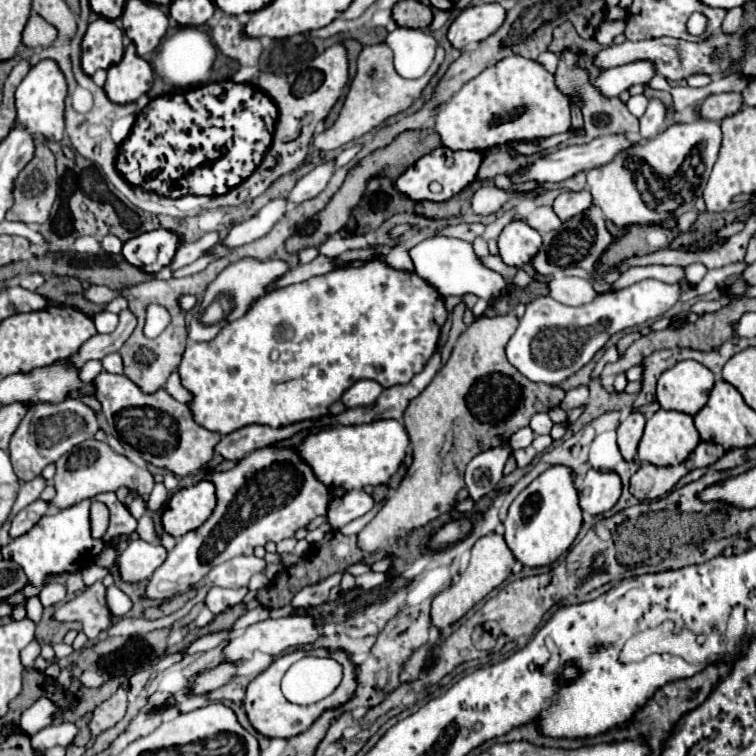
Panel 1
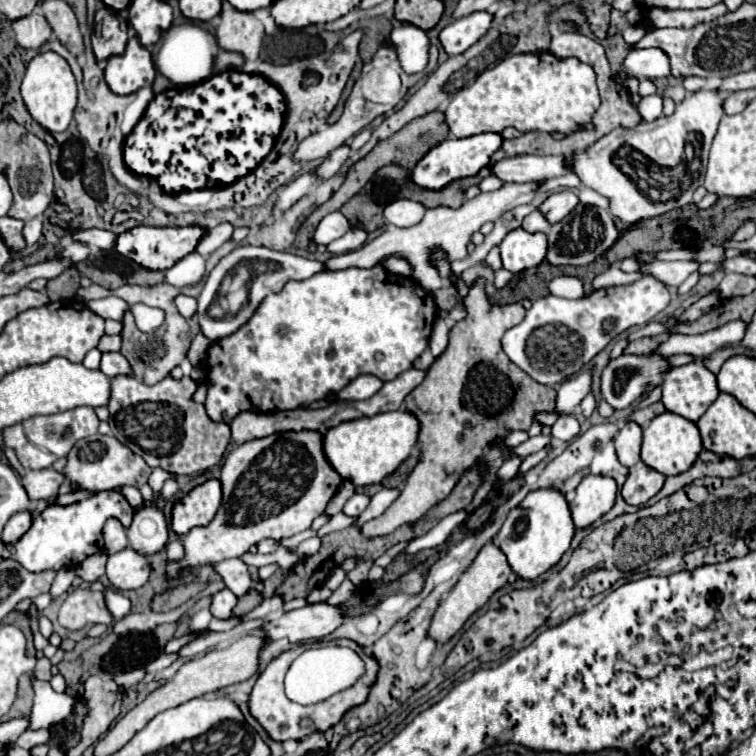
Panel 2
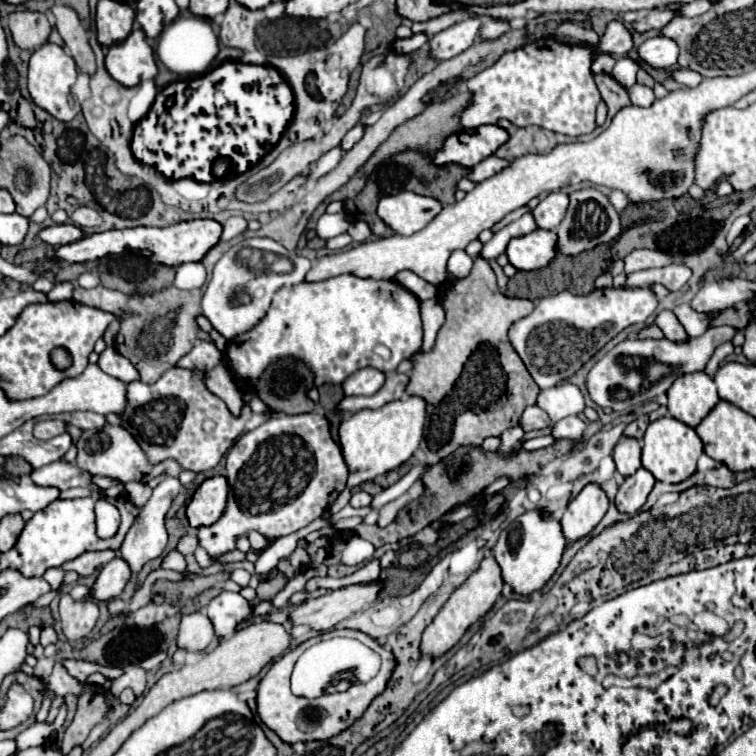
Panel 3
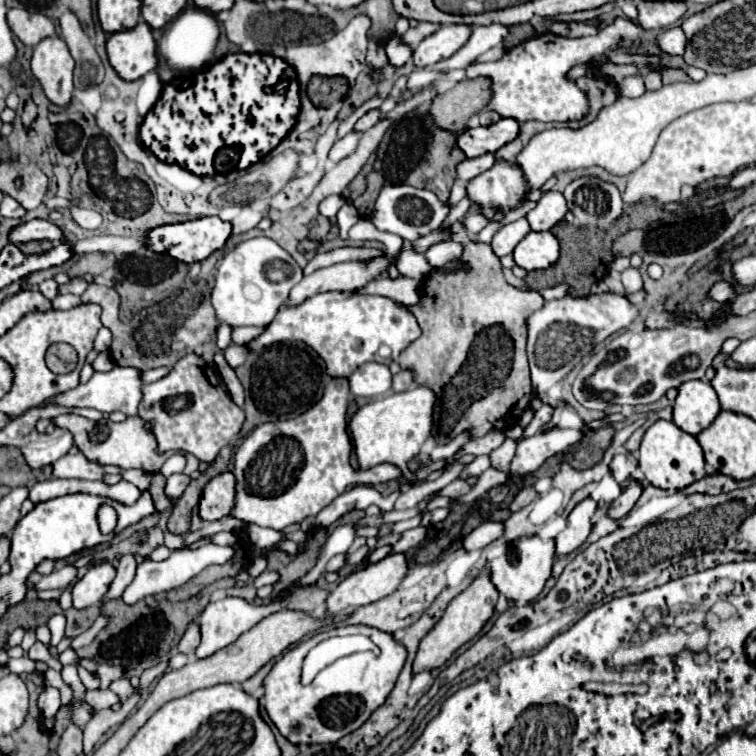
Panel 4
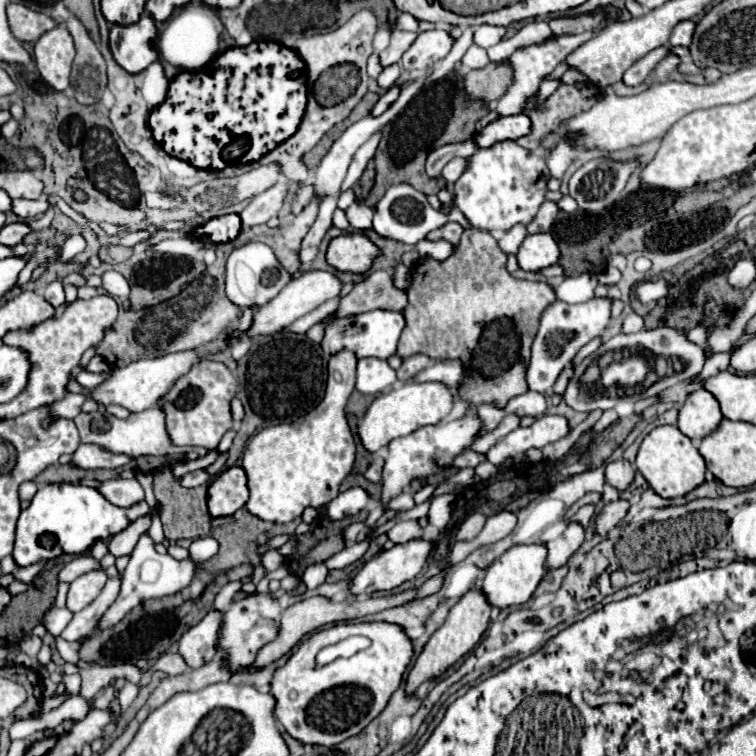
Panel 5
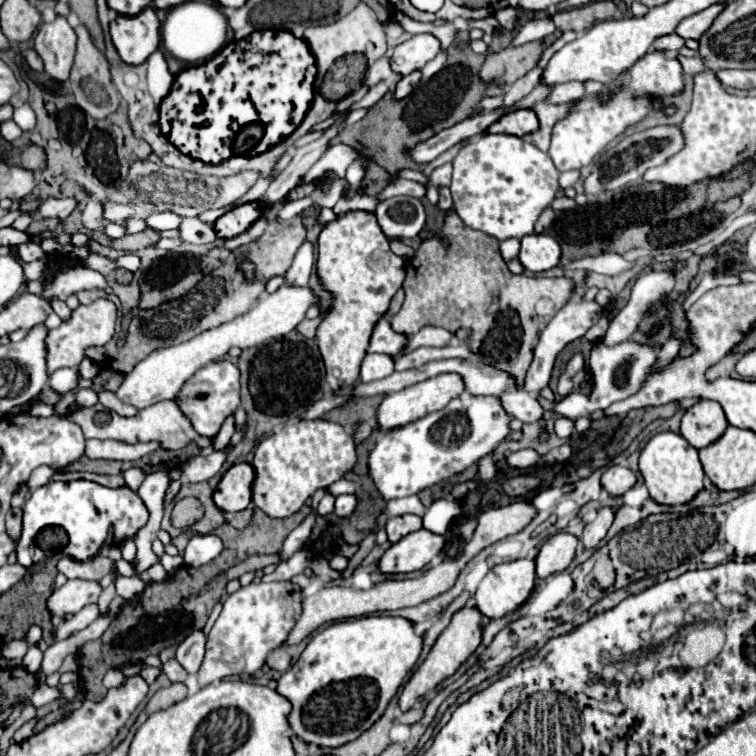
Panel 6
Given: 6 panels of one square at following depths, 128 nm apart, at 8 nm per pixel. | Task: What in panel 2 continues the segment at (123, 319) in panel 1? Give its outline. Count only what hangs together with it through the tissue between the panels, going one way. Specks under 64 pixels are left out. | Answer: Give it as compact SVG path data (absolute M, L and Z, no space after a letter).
M102 336L100 344L98 344L98 350L100 352L118 352L120 350L120 336Z

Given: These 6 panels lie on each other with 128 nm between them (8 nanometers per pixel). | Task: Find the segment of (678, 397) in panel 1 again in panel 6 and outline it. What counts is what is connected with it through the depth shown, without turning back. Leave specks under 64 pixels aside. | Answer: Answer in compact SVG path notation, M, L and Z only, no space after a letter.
M700 400L686 410L680 434L690 442L690 446L700 450L716 442L726 428L728 420L722 406L714 400Z

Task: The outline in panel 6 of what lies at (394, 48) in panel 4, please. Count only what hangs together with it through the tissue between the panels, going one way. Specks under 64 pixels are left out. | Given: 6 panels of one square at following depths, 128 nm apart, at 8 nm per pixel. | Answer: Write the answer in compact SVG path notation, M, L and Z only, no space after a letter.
M380 82L380 84L376 84L364 98L362 98L362 102L360 102L360 106L364 106L364 108L370 108L370 106L374 106L384 94L388 92L388 86L384 84L384 82Z

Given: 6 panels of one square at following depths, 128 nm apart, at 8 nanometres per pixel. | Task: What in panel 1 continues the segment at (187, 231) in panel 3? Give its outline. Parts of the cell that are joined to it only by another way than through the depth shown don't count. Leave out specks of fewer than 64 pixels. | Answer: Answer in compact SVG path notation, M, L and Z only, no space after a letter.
M160 228L126 240L122 254L132 266L148 274L156 274L160 268L172 262L178 246L180 246L178 234Z

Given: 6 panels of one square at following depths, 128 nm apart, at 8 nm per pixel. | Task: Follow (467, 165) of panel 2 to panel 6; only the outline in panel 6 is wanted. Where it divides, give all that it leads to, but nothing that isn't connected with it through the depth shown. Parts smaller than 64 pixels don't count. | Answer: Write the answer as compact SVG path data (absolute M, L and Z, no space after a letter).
M516 110L500 120L496 120L488 132L502 132L502 134L512 134L512 136L524 136L530 134L538 128L538 118L534 110Z

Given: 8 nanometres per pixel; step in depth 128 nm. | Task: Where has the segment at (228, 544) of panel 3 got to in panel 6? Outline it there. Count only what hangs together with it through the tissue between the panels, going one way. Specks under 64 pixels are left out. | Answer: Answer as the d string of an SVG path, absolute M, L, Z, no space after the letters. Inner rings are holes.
M354 210L342 216L336 216L332 222L326 222L322 232L318 234L316 272L322 282L322 288L328 290L332 296L332 304L316 330L316 342L324 360L324 368L328 372L328 384L332 390L340 390L340 388L352 386L360 376L360 364L362 364L362 358L366 356L372 328L380 318L386 316L392 296L404 282L404 260L390 250L388 238L384 236L376 220L376 214L366 210ZM326 420L288 422L280 432L260 440L258 448L254 450L254 504L270 518L288 518L298 512L318 488L326 488L340 480L354 468L354 464L356 448L352 436L346 434L340 424Z

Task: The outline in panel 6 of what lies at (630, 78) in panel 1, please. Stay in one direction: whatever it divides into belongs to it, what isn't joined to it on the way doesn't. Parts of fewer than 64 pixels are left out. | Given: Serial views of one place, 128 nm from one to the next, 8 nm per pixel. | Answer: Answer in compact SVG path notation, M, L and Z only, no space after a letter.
M716 2L716 4L708 6L706 10L694 14L694 16L684 18L684 20L678 24L676 34L680 34L680 36L686 38L686 40L688 40L688 38L696 38L696 40L698 40L698 38L712 26L712 20L716 20L716 16L718 16L724 8L726 8L726 4Z

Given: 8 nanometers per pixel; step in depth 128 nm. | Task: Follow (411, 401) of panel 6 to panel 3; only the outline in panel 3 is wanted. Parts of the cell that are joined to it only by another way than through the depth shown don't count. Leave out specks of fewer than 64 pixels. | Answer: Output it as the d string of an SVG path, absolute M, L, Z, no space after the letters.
M420 396L400 398L376 410L360 410L348 414L340 424L340 448L348 464L349 476L346 488L330 504L323 518L330 519L344 508L346 503L349 504L352 486L358 486L366 480L374 480L376 476L386 474L388 470L394 470L406 460L410 460L424 436L424 424L426 424L426 404L424 398Z

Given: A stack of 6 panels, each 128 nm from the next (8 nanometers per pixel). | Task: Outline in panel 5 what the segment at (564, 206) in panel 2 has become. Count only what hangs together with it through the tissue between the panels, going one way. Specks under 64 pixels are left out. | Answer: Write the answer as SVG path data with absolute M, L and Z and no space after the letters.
M546 200L540 206L538 216L532 220L532 224L528 224L528 234L538 234L538 232L548 232L548 230L551 230L551 226L556 222L556 214L558 214L556 202Z

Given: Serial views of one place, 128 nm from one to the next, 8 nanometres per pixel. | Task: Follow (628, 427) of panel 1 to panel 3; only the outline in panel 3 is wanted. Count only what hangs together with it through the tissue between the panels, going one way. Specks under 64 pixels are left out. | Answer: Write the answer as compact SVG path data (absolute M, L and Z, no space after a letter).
M622 438L616 448L614 448L614 464L616 470L626 478L634 474L642 464L640 464L640 442L634 438Z

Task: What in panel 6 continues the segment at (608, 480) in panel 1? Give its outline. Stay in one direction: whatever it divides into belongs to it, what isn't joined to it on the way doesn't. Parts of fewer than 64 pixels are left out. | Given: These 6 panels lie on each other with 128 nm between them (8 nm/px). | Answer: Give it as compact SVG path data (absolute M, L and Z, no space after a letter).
M568 532L550 536L542 544L542 548L536 556L536 576L546 578L550 574L566 570L570 566L570 562L574 560L576 544L578 544L578 538Z

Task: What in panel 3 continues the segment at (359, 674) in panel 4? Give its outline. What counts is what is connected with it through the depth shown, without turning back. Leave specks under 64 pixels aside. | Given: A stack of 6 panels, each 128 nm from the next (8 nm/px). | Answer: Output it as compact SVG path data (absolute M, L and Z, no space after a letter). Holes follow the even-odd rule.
M332 630L332 632L324 632L324 634L320 634L320 636L312 638L312 640L302 642L300 646L296 646L294 650L286 652L284 656L280 656L278 660L272 662L270 670L266 672L266 676L258 684L258 698L256 698L256 702L258 702L258 716L262 718L262 722L270 730L274 730L288 744L294 744L294 742L310 742L310 740L328 740L332 736L338 736L346 728L350 728L366 712L366 708L370 706L370 702L376 696L380 696L380 692L384 692L384 688L386 688L386 684L388 684L388 680L390 680L390 676L394 672L394 666L396 666L396 660L392 656L392 652L388 652L386 646L380 646L374 638L370 638L368 634L364 634L360 630ZM332 636L358 638L360 642L364 642L366 646L370 646L372 650L376 650L382 656L382 668L380 668L380 672L372 680L368 680L366 684L350 686L344 692L322 694L318 698L302 698L302 696L292 694L292 690L290 690L290 674L292 674L292 668L294 668L298 656L308 646L312 646L314 642L324 640L324 638L332 638Z

